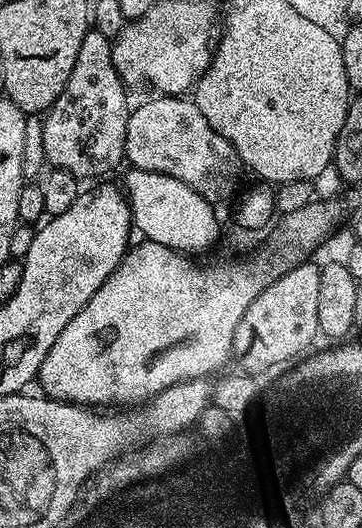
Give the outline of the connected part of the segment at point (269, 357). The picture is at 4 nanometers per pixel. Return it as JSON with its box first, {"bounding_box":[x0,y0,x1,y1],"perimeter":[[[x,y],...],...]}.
{"bounding_box":[233,261,321,373],"perimeter":[[[304,261],[291,267],[277,281],[269,283],[262,293],[245,309],[245,317],[237,325],[237,333],[233,337],[233,355],[244,372],[260,373],[267,371],[270,367],[279,367],[282,363],[290,364],[298,360],[307,350],[314,339],[319,335],[319,326],[317,325],[317,296],[318,286],[321,285],[320,264]]]}

